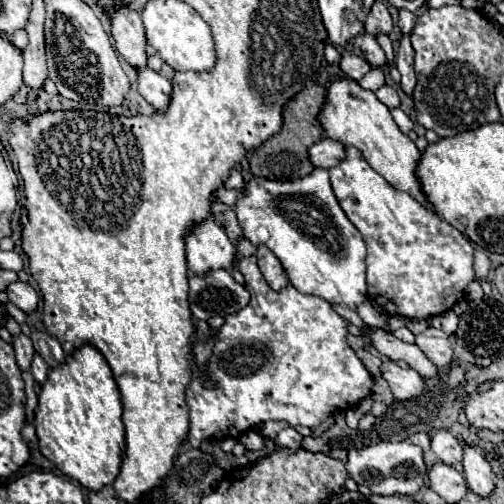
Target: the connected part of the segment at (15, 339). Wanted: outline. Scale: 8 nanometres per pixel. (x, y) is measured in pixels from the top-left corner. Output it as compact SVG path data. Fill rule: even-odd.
M20 334L20 336L12 336L12 344L14 344L14 352L16 352L16 362L22 370L28 370L30 368L30 362L32 362L32 354L34 354L34 348L32 348L32 342L28 336Z

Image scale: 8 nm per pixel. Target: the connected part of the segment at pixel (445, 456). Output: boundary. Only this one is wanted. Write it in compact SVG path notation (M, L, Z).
M438 430L436 434L432 434L432 446L430 448L438 456L438 460L444 464L454 466L462 460L462 446L448 430Z

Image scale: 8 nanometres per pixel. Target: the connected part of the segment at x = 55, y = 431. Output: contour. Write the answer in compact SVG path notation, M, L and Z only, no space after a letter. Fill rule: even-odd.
M86 344L62 364L50 368L38 396L34 428L40 452L66 476L88 490L100 490L114 482L124 450L122 402L110 366L94 346Z

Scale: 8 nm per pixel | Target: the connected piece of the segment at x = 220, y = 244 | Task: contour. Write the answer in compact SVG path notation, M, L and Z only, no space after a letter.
M212 218L192 224L184 234L184 244L188 270L194 274L216 268L230 270L234 266L236 248Z

